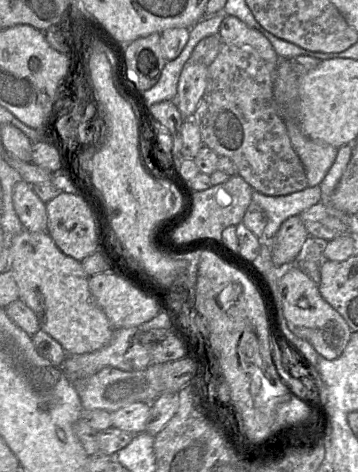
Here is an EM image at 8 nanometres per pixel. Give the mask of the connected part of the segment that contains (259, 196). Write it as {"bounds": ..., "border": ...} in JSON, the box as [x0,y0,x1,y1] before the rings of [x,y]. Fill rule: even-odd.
{"bounds":[252,185,321,242],"border":[[[320,185],[308,186],[301,191],[283,196],[269,196],[253,190],[252,201],[266,212],[267,224],[261,239],[268,242],[284,221],[291,216],[300,215],[321,201],[321,188]]]}

